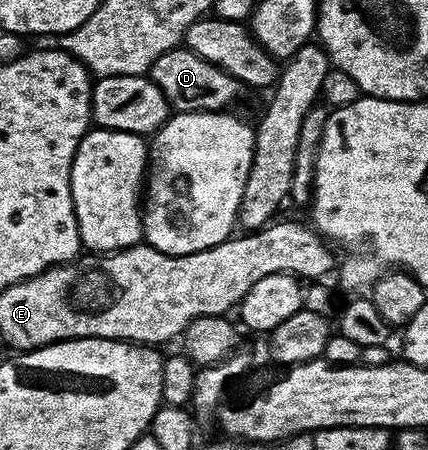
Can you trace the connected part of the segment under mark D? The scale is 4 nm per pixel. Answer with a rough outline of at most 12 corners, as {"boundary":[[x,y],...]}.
{"boundary":[[186,47],[157,55],[149,76],[175,113],[213,113],[241,83]]}

